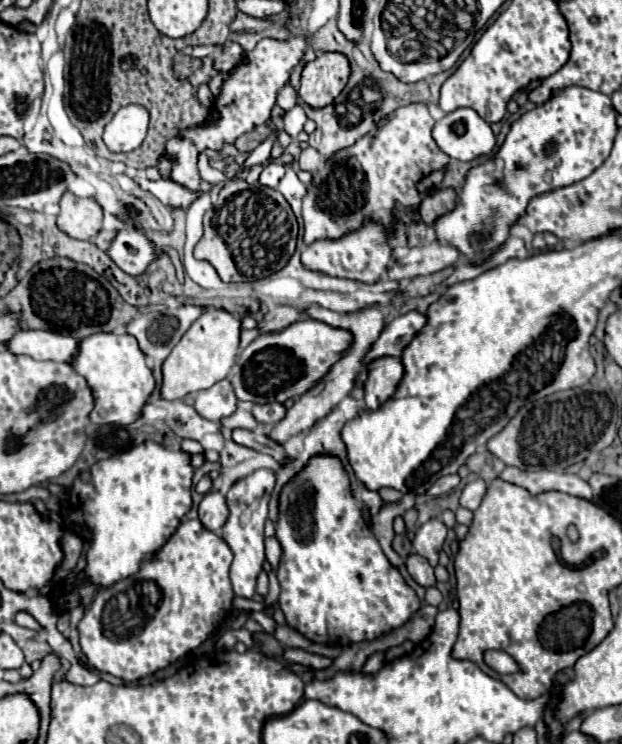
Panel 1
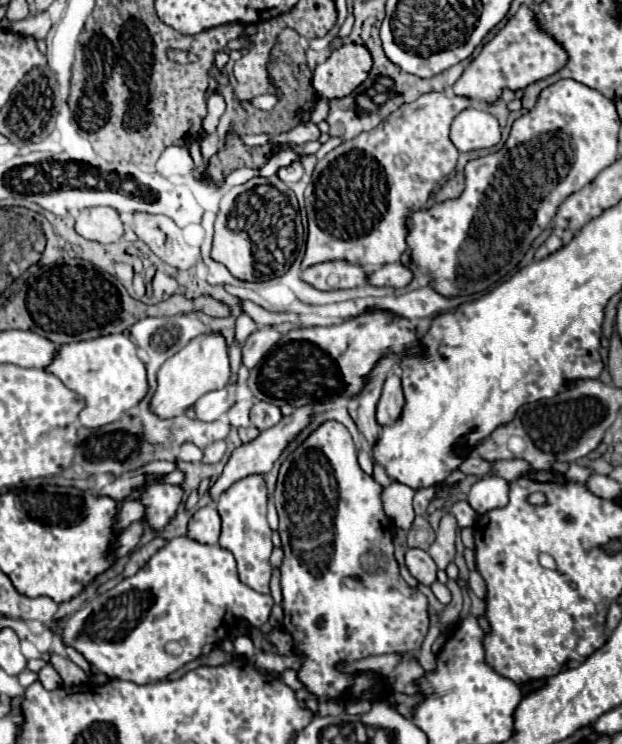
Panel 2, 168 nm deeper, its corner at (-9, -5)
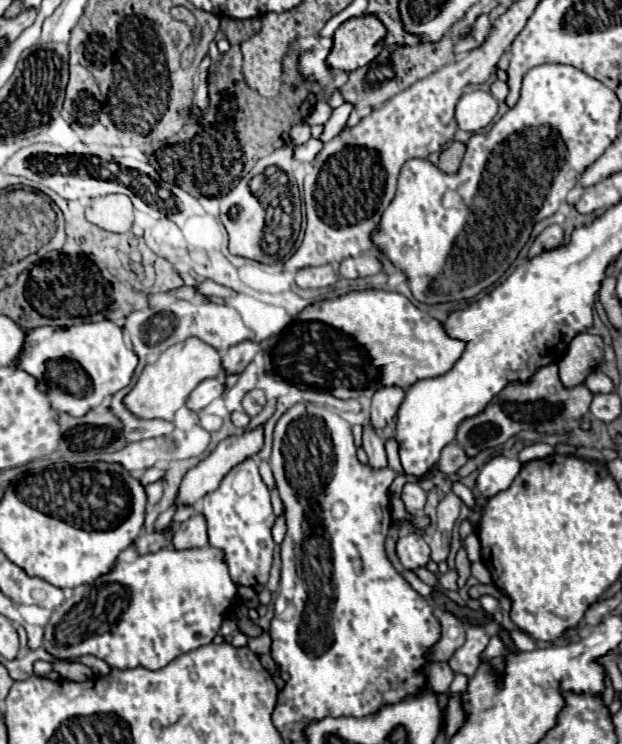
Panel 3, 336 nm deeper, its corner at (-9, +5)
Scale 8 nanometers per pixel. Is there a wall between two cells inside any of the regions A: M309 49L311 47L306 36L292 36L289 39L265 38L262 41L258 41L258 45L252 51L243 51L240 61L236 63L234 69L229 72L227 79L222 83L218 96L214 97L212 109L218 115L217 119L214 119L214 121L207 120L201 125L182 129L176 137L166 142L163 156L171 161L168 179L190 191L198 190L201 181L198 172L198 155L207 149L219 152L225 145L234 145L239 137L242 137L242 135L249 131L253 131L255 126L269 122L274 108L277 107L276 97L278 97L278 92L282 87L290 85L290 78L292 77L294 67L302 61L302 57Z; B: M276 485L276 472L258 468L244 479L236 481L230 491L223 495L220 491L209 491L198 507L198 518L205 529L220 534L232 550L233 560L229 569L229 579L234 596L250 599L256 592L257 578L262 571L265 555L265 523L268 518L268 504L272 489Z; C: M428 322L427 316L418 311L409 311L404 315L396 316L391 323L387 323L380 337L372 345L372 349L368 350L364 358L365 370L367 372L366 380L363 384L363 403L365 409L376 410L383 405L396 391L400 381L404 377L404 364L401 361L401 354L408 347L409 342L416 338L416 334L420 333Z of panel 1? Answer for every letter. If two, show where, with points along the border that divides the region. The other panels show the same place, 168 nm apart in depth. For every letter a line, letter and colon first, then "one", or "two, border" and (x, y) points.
A: one
B: two, border (225, 495), (224, 499), (228, 514), (220, 533)
C: two, border (400, 357), (392, 355), (380, 356), (365, 364)

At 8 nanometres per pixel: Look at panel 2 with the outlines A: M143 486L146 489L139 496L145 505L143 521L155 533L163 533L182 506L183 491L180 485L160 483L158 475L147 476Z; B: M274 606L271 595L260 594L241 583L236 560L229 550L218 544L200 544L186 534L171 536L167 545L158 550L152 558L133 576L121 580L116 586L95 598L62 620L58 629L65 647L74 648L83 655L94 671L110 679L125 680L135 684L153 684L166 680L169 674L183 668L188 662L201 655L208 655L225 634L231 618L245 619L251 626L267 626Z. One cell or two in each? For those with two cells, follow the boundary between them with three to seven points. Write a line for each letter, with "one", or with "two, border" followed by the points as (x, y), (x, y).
A: one
B: one

